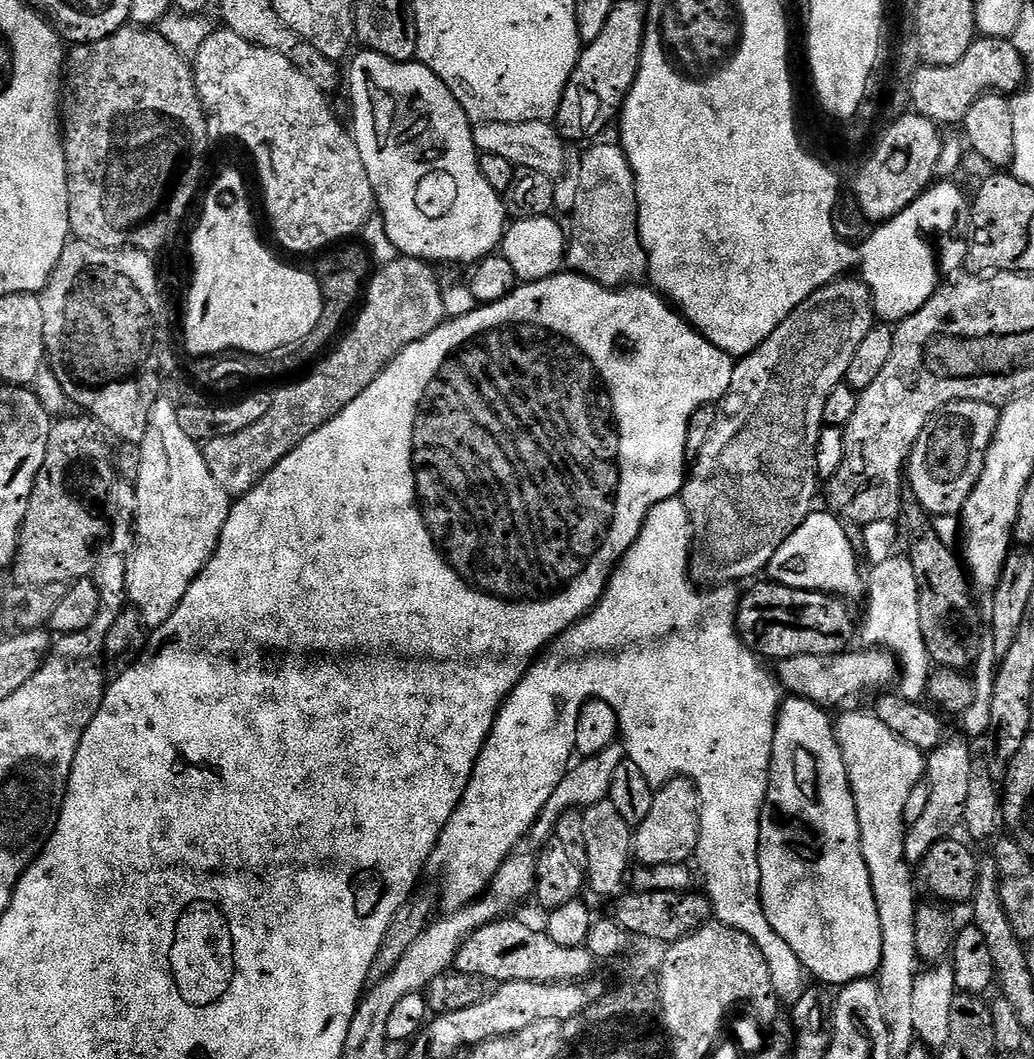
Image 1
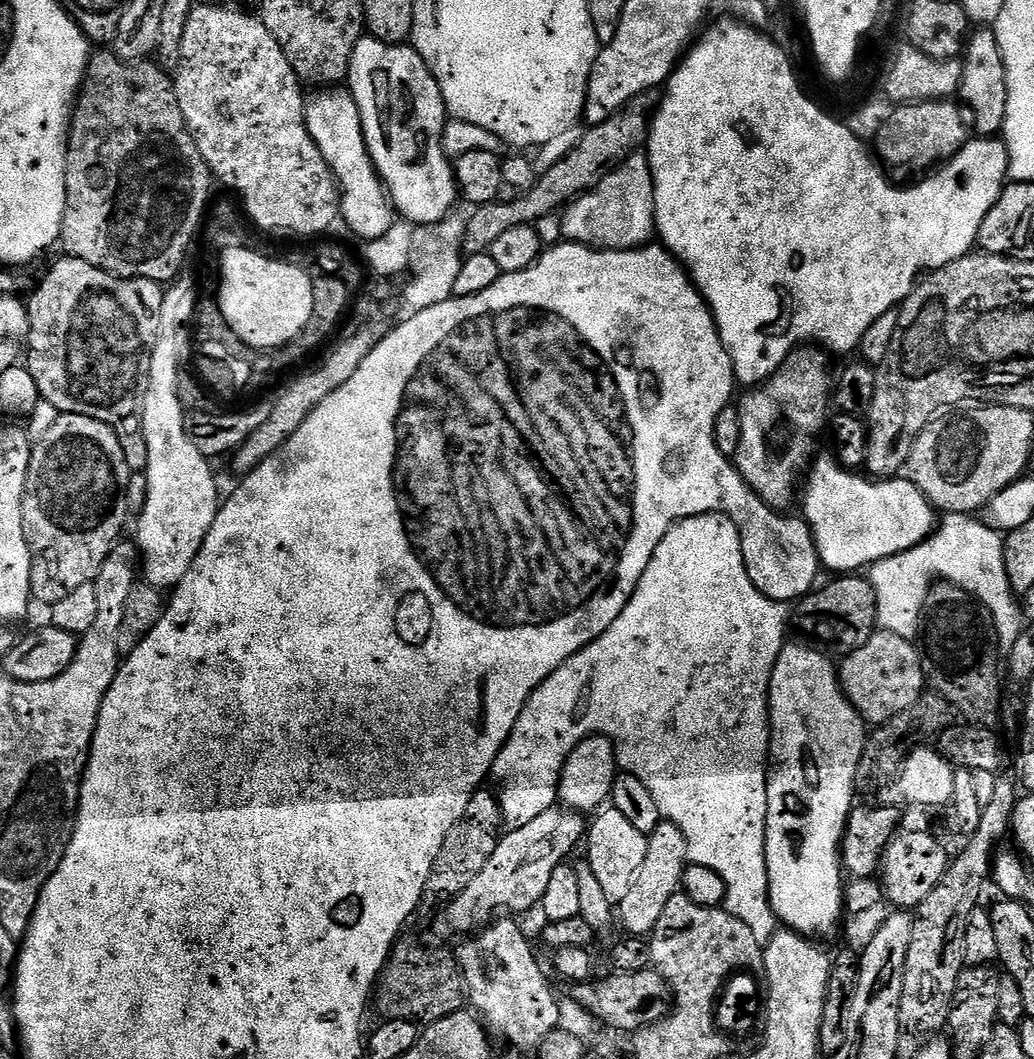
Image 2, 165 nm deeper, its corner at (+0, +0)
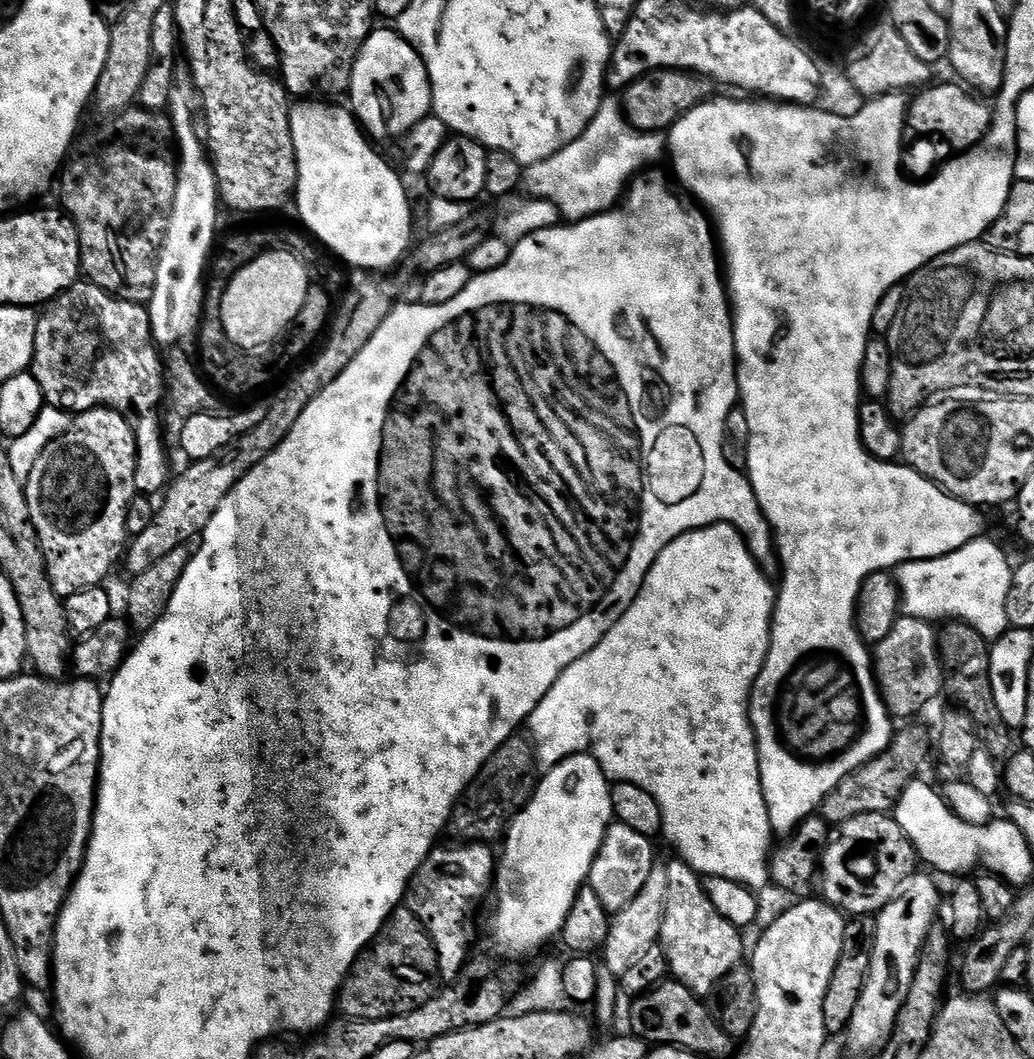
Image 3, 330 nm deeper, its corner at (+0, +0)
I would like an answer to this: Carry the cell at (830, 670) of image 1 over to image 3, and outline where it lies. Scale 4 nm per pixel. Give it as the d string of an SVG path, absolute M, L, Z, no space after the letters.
M901 615L894 630L890 630L890 634L886 634L886 638L882 638L882 642L875 645L874 675L880 696L893 717L912 716L915 712L922 711L936 695L941 695L944 686L945 671L941 667L937 629L927 620Z

